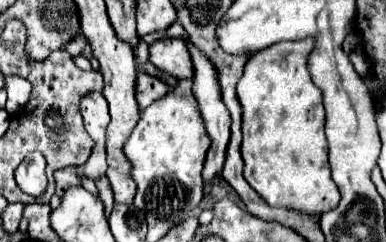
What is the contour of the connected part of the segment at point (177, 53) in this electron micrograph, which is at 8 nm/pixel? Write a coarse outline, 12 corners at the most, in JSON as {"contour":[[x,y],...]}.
{"contour":[[158,39],[150,63],[192,79],[194,67],[184,39]]}

